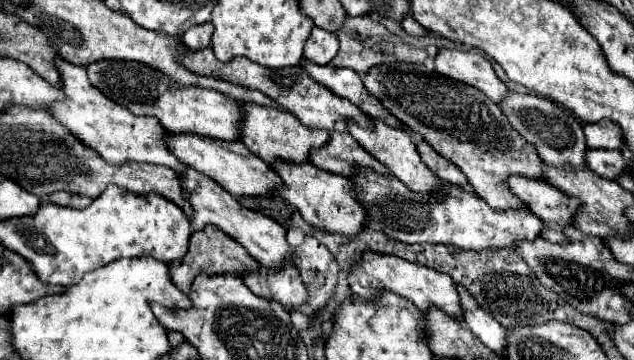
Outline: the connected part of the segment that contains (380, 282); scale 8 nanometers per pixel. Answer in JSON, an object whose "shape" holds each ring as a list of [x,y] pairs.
{"shape":[[[363,251],[361,259],[353,263],[347,279],[349,279],[351,291],[357,293],[357,297],[373,299],[379,289],[387,289],[387,291],[393,291],[393,293],[403,295],[405,299],[413,301],[421,311],[425,311],[427,305],[433,303],[439,309],[443,309],[445,313],[449,313],[451,317],[461,319],[461,305],[459,305],[457,287],[455,287],[453,279],[445,273],[431,269],[431,267],[411,263],[411,261],[405,261],[405,259],[395,257],[395,255],[381,255],[375,251]]]}

